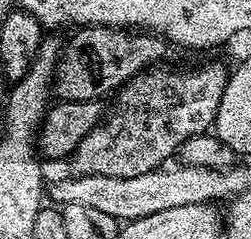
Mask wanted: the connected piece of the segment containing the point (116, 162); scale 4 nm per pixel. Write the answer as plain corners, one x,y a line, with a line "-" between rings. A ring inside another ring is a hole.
209,61
190,73
172,73
162,67
150,67
125,82
116,94
114,113
97,124
84,139
77,144
71,154
72,172
77,175
115,175
130,177
131,175
147,175
147,171
160,169
166,164
169,156
176,154
181,145
192,137
208,134
214,128
219,111
219,103
223,99
223,91
229,82
230,70
225,69
221,61

